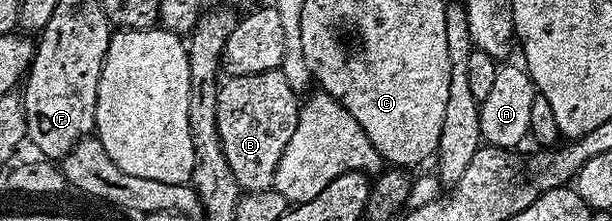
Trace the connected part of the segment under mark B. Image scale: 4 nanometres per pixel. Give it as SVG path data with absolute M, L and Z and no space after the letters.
M279 68L243 76L229 76L220 83L217 91L219 140L223 144L223 156L227 156L227 164L231 166L231 172L242 191L268 190L272 187L273 173L275 168L279 168L279 156L283 156L283 148L287 148L295 132L298 109L298 91L287 84L287 76L283 76Z

